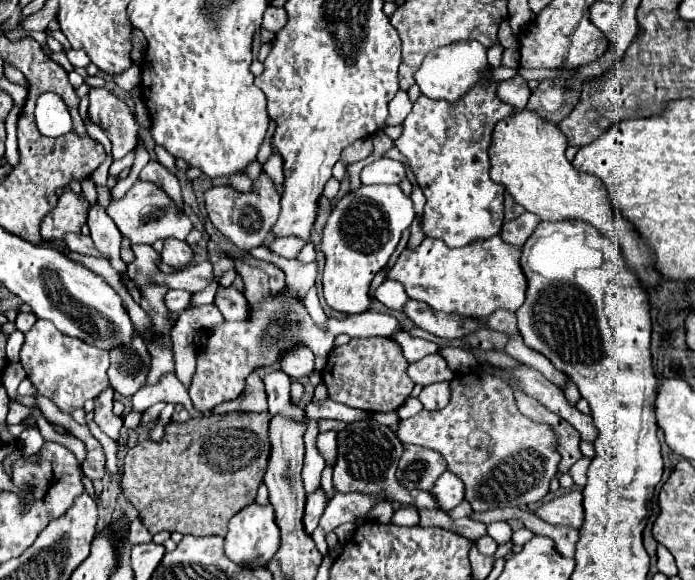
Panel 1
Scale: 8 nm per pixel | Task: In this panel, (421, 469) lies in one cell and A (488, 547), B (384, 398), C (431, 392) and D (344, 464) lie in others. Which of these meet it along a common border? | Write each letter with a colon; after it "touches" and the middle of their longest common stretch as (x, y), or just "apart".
A: apart
B: apart
C: apart
D: touches (396, 478)

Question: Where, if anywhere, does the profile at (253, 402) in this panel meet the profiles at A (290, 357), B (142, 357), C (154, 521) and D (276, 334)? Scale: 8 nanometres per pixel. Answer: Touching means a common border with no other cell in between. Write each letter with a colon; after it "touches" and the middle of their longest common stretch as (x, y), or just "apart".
A: apart
B: apart
C: touches (240, 411)
D: touches (237, 395)

